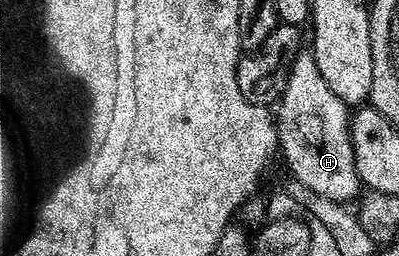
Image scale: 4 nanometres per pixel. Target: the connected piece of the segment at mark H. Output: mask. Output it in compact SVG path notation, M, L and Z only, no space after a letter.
M301 51L292 61L274 119L280 154L301 187L340 203L359 195L362 185L354 166L349 107L330 90L309 51Z

